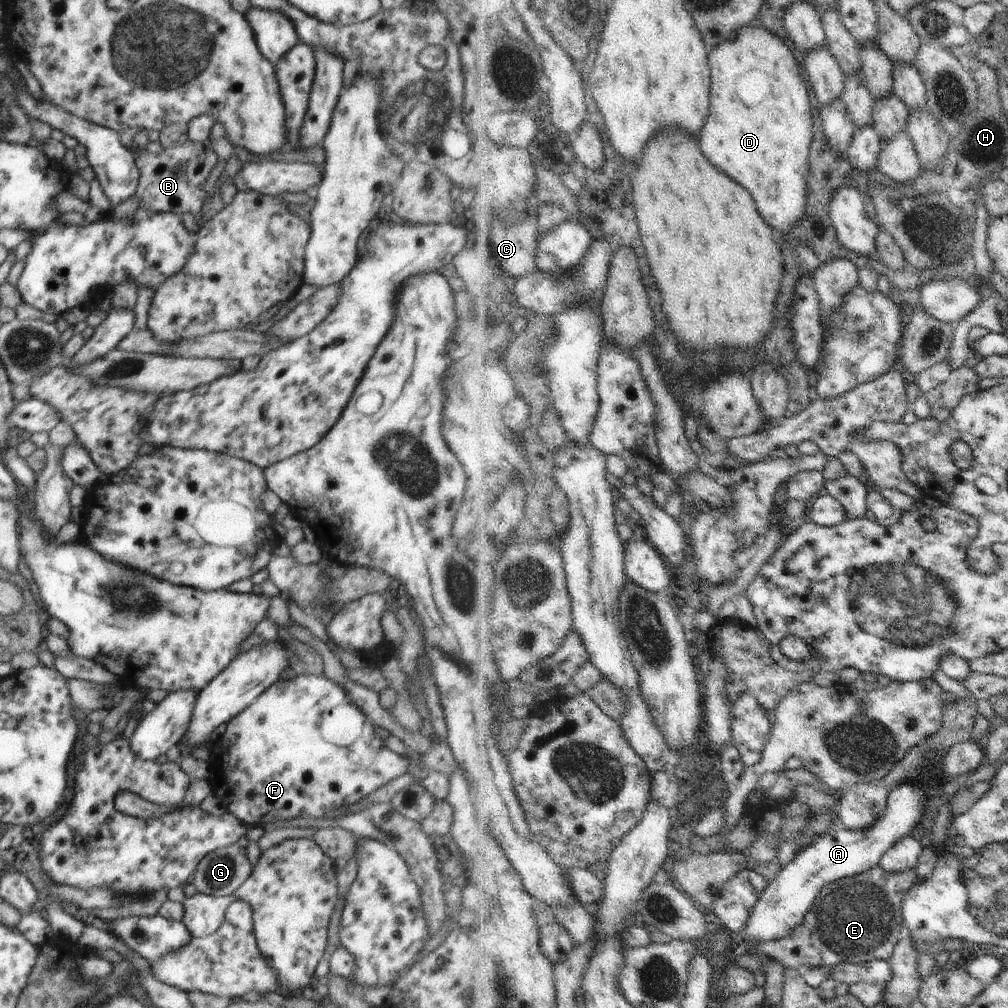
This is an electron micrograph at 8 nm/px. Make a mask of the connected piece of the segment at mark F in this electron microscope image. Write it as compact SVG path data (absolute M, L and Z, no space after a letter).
M324 672L322 674L300 674L290 680L279 679L270 688L264 690L254 700L253 704L250 704L238 716L228 721L225 731L217 737L216 741L209 741L211 758L208 760L210 768L206 780L210 784L211 792L218 798L219 803L225 810L232 812L233 816L236 816L240 822L244 822L249 828L263 826L266 822L276 823L280 820L285 821L296 818L323 819L324 816L330 816L332 810L348 808L408 772L409 758L406 758L406 756L401 757L384 746L384 739L377 735L375 727L364 712L348 698L348 692L345 691L344 687L328 679Z

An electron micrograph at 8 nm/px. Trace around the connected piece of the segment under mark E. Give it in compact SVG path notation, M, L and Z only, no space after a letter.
M878 866L864 874L827 884L808 912L807 918L789 937L760 943L757 953L784 963L788 969L801 971L815 966L833 968L844 963L862 964L874 959L892 960L896 947L907 935L904 901L915 886L916 876L916 869L894 874Z

